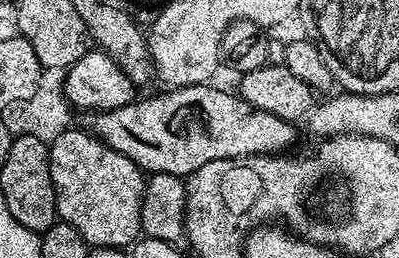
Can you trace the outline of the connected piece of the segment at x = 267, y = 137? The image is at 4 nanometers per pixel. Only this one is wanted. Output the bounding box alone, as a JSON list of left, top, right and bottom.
[84,83,298,179]

